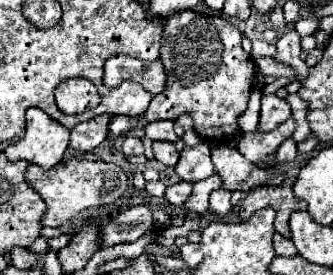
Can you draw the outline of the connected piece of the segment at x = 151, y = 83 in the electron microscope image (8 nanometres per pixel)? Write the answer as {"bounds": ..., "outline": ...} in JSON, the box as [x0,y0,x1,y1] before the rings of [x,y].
{"bounds":[104,54,166,94],"outline":[[[126,54],[112,56],[104,64],[104,84],[106,88],[116,88],[120,82],[132,80],[142,84],[150,94],[160,94],[166,84],[166,70],[160,60],[142,62],[138,58],[130,58]]]}

